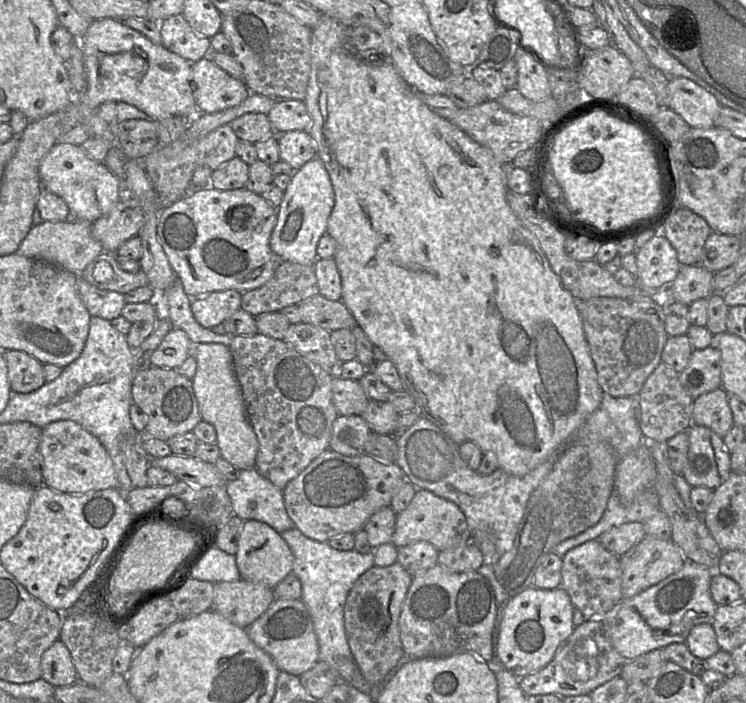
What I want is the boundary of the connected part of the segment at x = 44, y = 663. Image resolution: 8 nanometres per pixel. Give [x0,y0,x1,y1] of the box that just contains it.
[41,639,78,687]

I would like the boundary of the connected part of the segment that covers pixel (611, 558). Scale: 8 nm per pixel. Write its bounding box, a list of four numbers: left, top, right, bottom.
[561,540,623,620]

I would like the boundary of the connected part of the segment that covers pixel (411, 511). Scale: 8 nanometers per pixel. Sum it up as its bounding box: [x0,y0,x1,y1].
[391,489,472,551]

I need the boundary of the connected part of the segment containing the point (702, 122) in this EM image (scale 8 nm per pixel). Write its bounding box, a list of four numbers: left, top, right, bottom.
[669,78,720,128]

